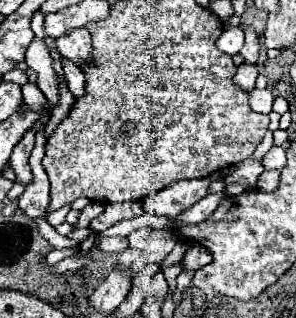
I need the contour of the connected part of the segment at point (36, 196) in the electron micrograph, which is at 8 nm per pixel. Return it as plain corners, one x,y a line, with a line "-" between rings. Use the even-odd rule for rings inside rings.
46,123
42,125
42,129
36,133
36,145
32,149
30,155
30,167
32,167
32,181
28,183
26,191
18,197
18,207
20,211
24,211
28,217
36,219
42,217
46,207
48,207
48,191
50,191
50,183
48,183
48,175
42,167
42,157
44,157
44,145
46,145
46,135
44,135

